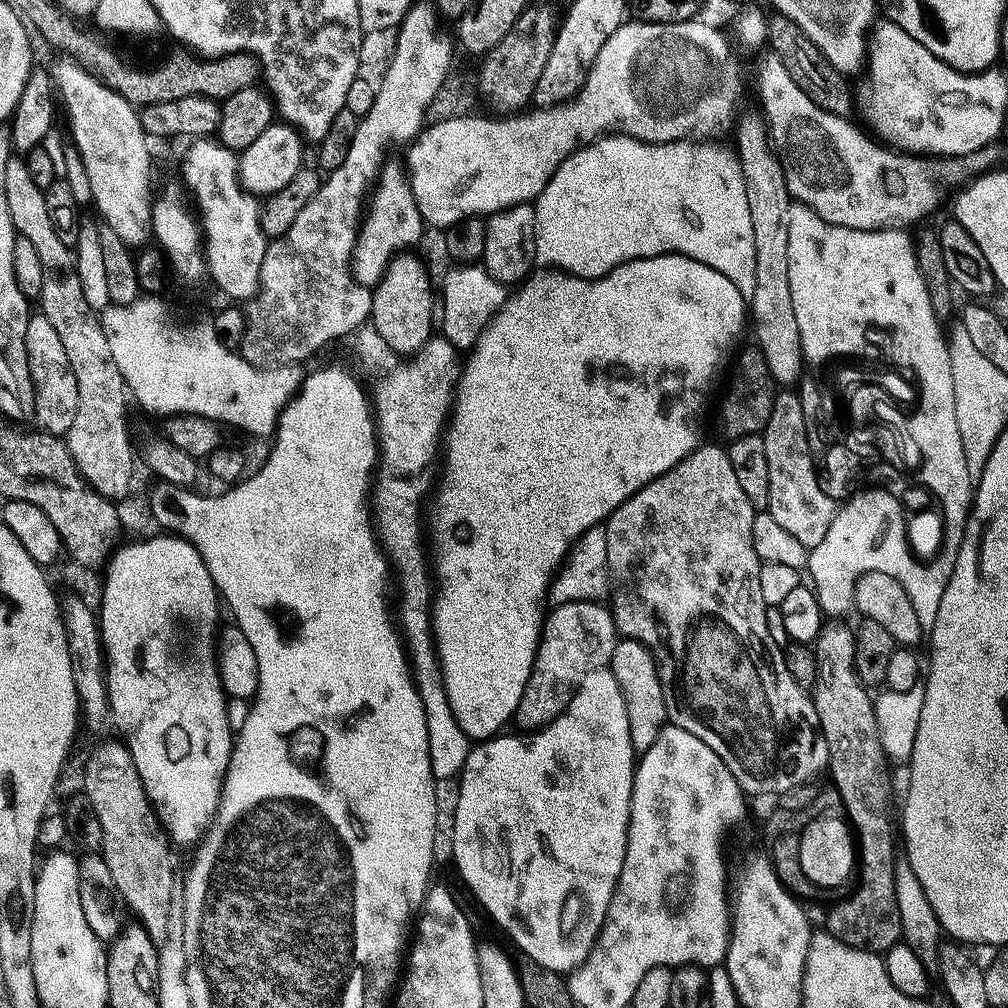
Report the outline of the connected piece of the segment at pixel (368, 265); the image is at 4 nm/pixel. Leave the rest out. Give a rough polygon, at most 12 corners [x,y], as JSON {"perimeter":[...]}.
{"perimeter":[[385,163],[352,255],[375,290],[426,233],[403,163]]}

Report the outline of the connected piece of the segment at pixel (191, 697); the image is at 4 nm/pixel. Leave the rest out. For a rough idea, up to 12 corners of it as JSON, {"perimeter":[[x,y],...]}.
{"perimeter":[[176,534],[107,561],[112,724],[177,849],[232,765],[222,597]]}

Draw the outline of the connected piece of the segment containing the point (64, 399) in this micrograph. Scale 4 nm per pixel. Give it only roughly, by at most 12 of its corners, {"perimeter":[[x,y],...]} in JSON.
{"perimeter":[[33,315],[26,351],[34,420],[67,437],[78,378],[54,326]]}

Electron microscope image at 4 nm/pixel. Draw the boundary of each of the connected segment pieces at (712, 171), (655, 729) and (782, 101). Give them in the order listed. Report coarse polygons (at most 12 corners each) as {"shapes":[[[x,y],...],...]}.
{"shapes":[[[619,134],[544,187],[536,264],[599,280],[681,255],[746,302],[739,157]],[[621,639],[610,670],[626,698],[630,738],[651,753],[669,723],[656,659]],[[782,62],[760,104],[789,197],[828,224],[939,210],[925,159],[820,109]]]}

